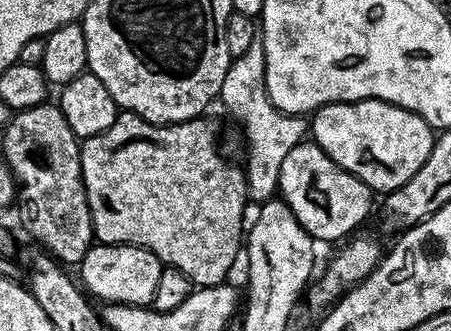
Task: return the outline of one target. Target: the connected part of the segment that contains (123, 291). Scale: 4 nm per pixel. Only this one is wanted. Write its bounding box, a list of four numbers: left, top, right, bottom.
[78,243,161,307]

